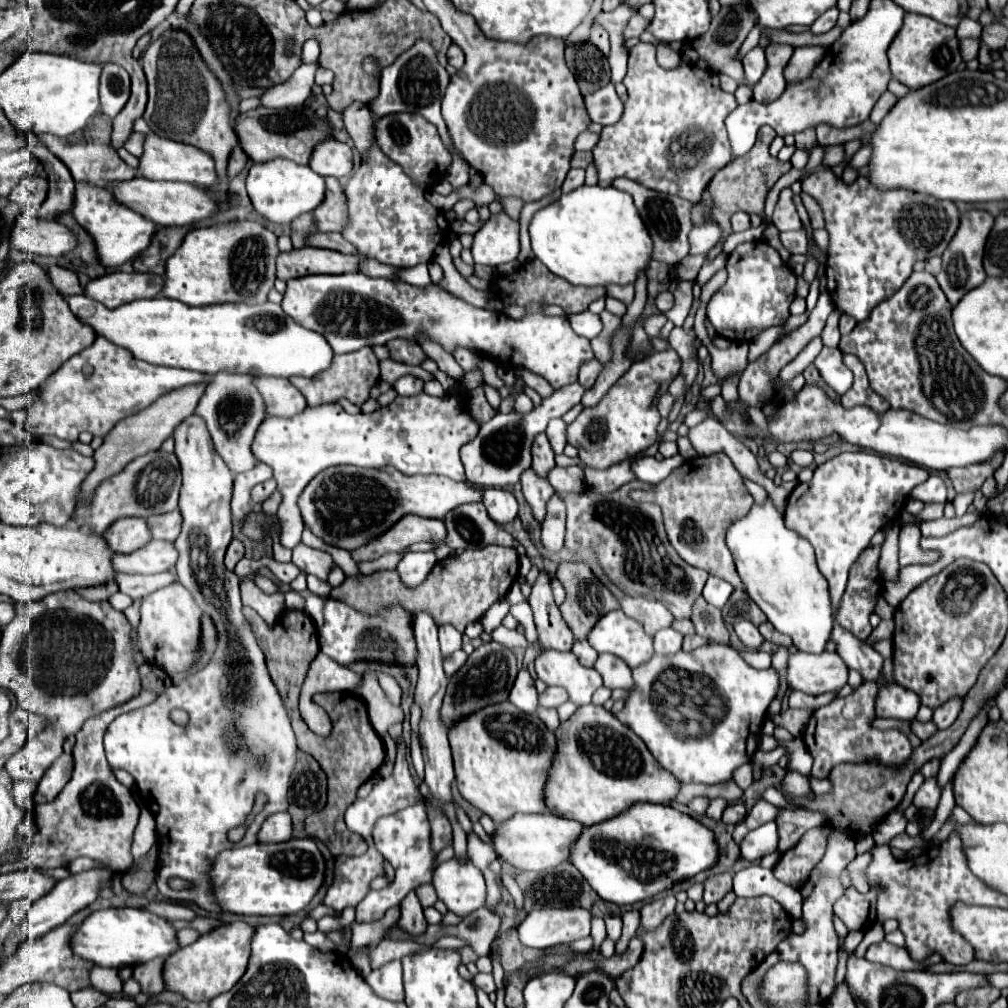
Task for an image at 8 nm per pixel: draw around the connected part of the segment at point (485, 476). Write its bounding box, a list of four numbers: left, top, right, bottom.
[460,382,584,488]

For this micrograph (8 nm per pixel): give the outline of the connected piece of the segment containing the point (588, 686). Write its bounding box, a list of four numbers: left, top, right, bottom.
[536,652,602,708]

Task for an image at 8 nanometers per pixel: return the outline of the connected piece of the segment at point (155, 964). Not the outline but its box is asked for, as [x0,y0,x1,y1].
[134,960,164,996]

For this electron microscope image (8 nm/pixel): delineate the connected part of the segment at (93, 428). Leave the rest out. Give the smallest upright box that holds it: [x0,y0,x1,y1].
[26,336,212,442]

